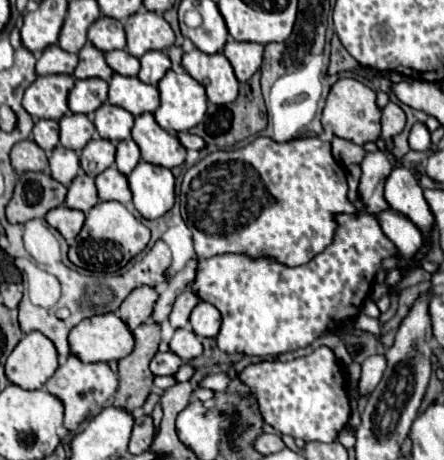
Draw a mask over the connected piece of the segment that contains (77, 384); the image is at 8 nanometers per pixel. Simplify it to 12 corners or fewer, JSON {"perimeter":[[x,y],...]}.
{"perimeter":[[75,354],[45,388],[77,430],[107,406],[119,378]]}

